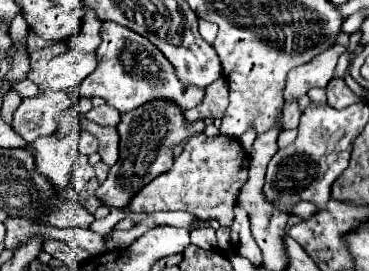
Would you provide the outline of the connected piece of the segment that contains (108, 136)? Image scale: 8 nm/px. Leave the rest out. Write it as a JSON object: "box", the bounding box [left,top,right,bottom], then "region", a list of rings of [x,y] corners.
{"box":[82,121,118,165],"region":[[[82,121],[82,129],[84,131],[90,131],[98,141],[100,141],[100,157],[104,163],[108,165],[114,165],[118,161],[118,131],[114,127],[100,127],[92,121]]]}

